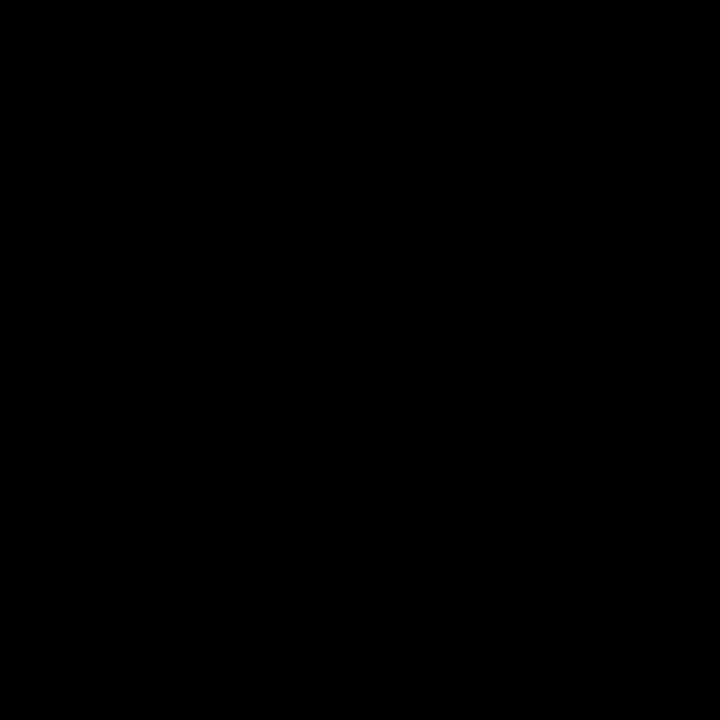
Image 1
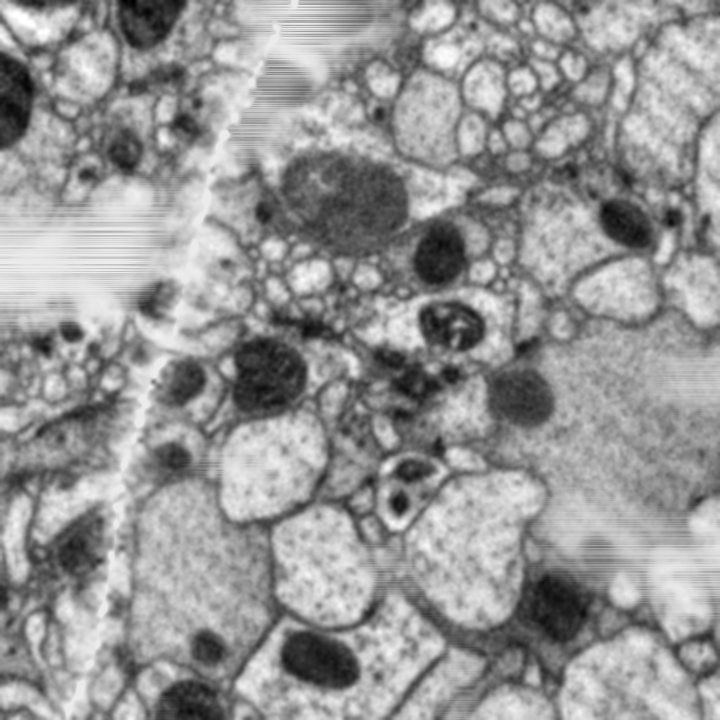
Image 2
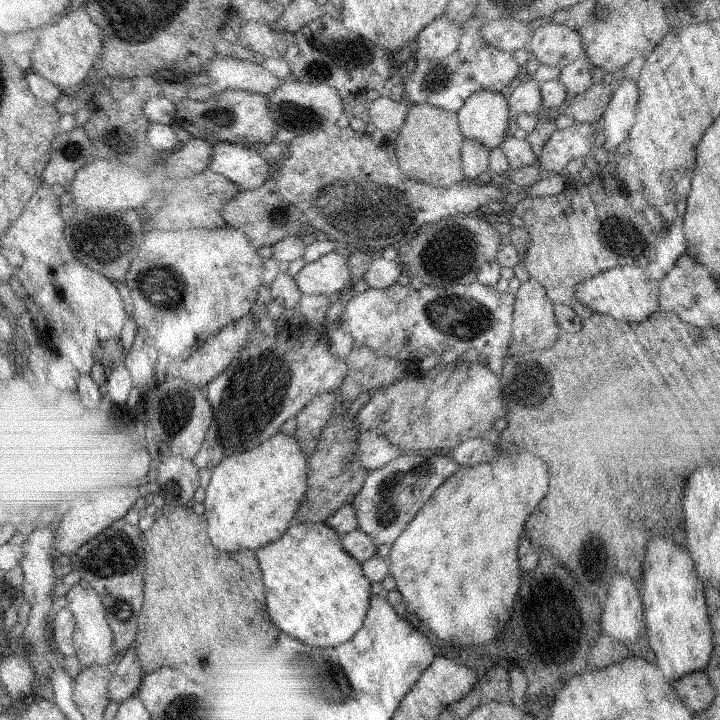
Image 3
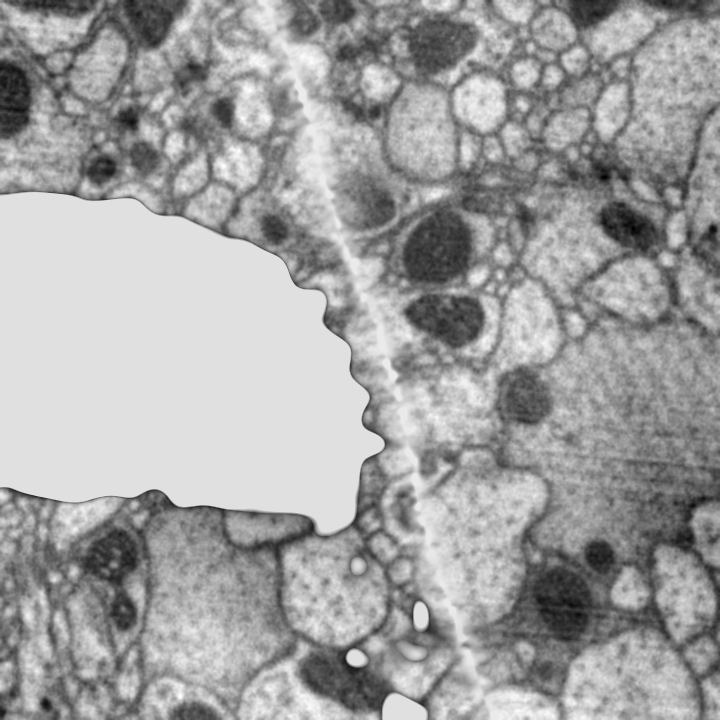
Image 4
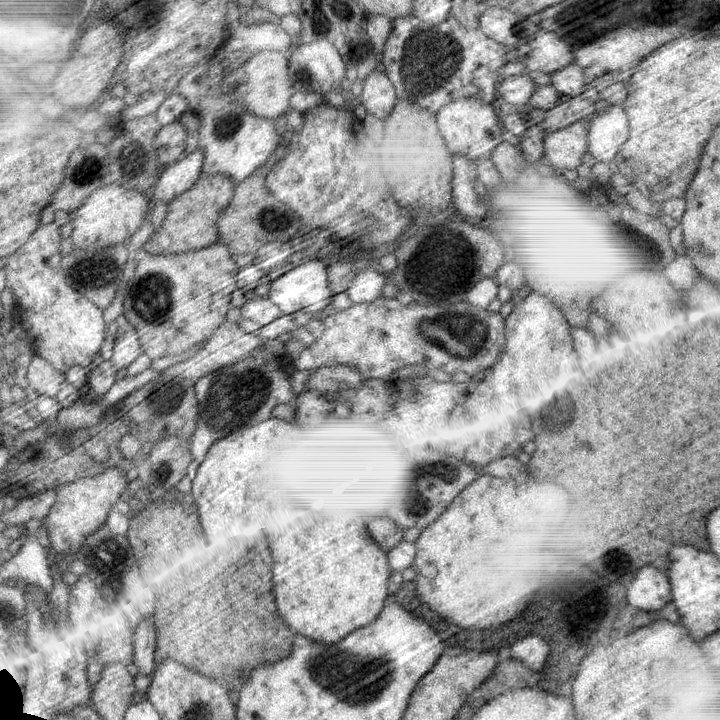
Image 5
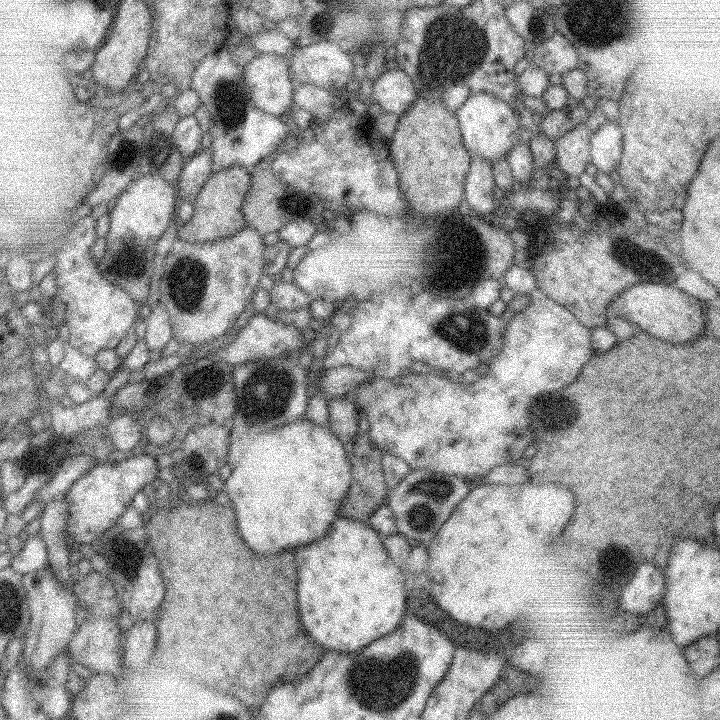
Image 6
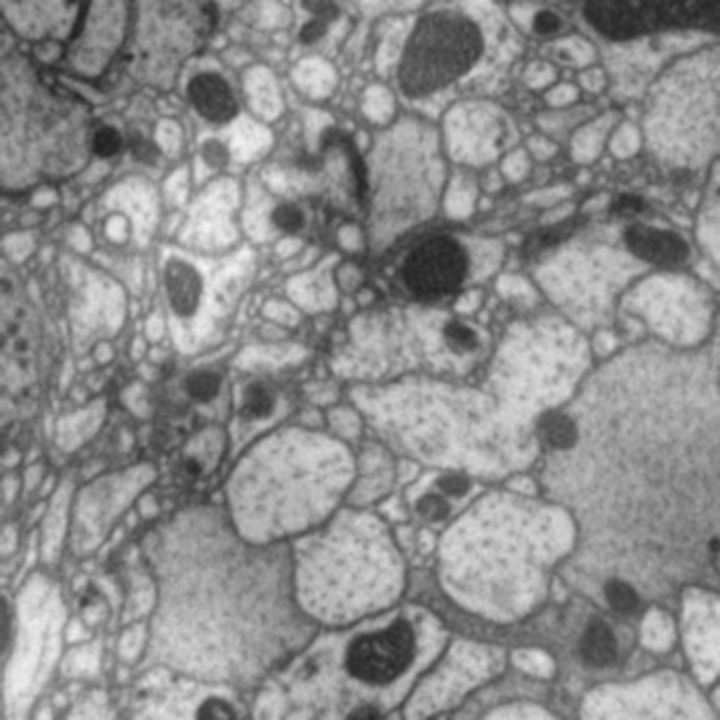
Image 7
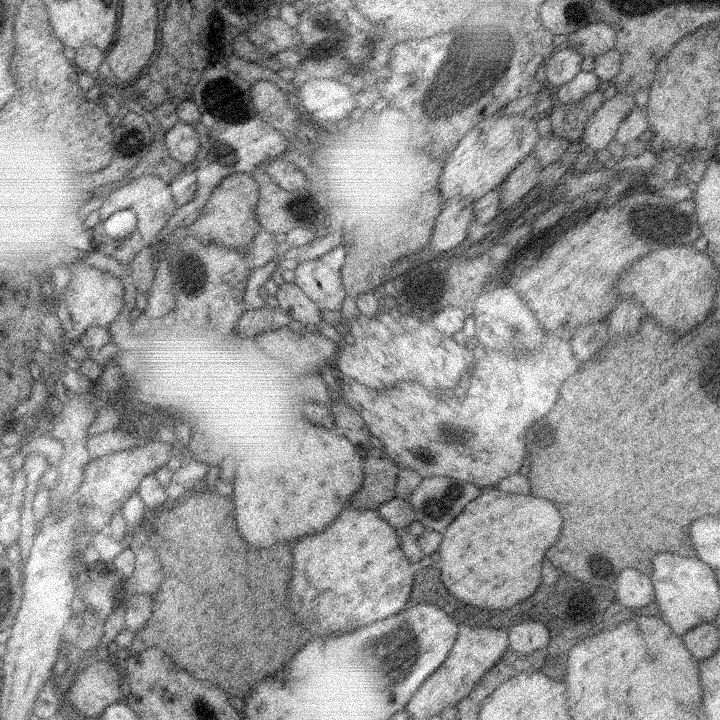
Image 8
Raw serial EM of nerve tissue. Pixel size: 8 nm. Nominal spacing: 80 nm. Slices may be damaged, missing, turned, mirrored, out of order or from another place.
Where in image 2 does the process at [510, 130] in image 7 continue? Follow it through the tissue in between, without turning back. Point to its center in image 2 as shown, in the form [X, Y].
[483, 85]

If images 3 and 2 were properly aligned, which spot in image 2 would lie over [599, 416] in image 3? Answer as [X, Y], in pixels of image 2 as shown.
[604, 444]

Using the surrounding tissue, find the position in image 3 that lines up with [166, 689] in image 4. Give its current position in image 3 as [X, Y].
[166, 681]

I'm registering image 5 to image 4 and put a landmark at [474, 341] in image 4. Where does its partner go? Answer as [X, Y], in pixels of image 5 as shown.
[481, 359]

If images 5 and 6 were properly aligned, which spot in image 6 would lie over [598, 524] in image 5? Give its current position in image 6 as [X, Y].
[601, 517]

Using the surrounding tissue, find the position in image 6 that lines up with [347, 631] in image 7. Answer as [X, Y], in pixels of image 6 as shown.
[356, 658]

